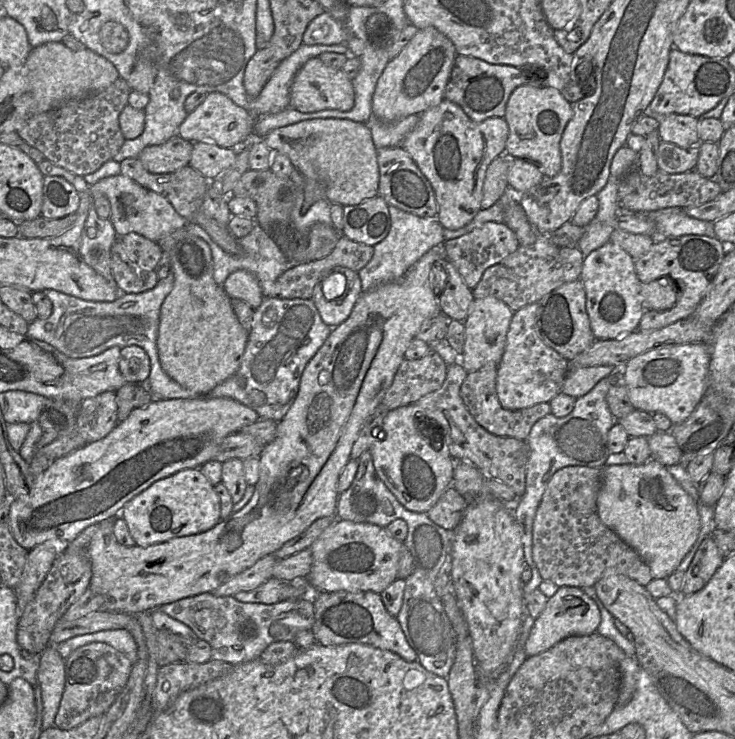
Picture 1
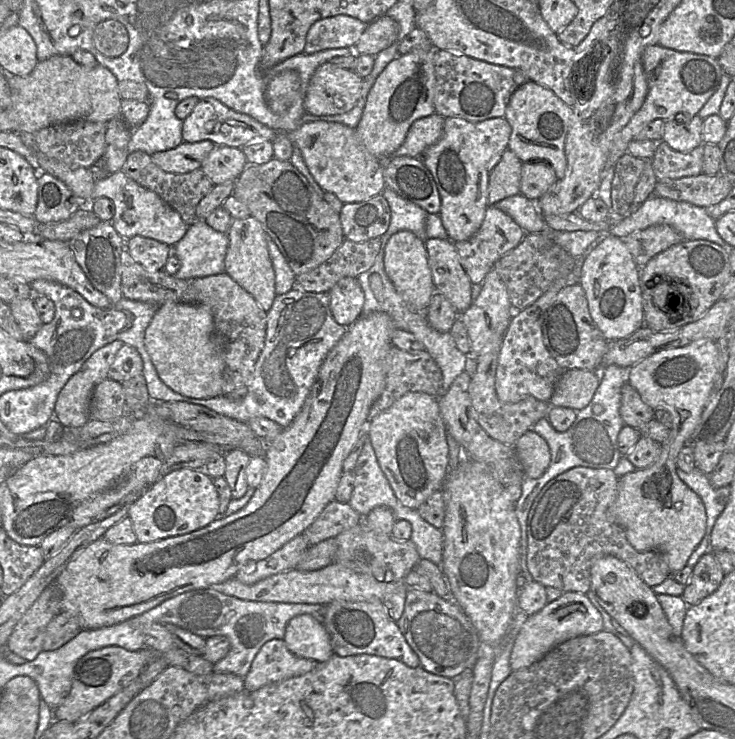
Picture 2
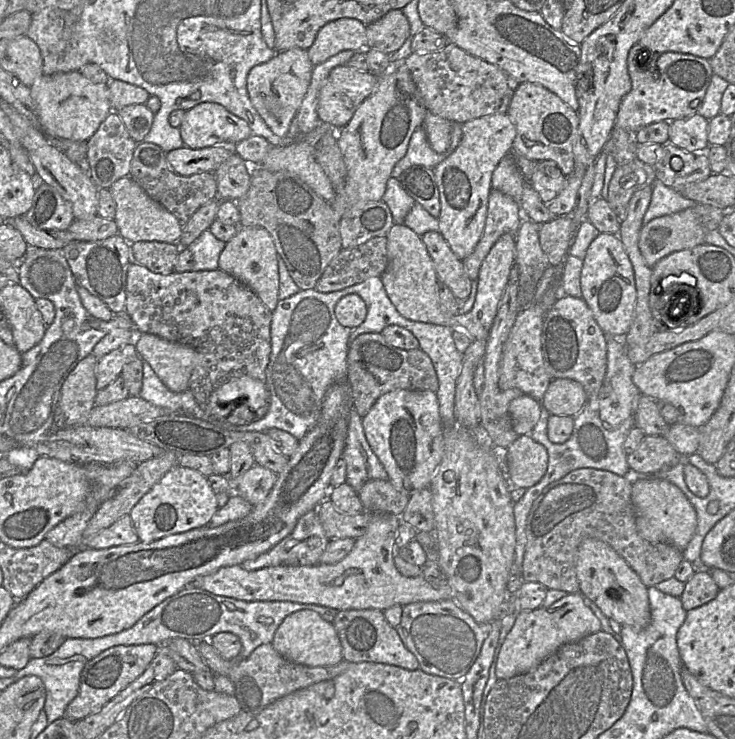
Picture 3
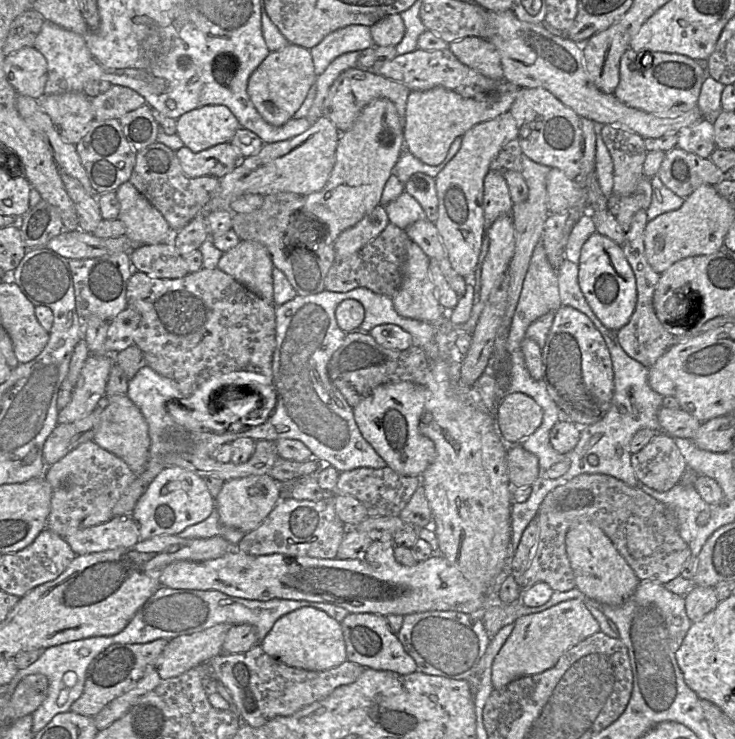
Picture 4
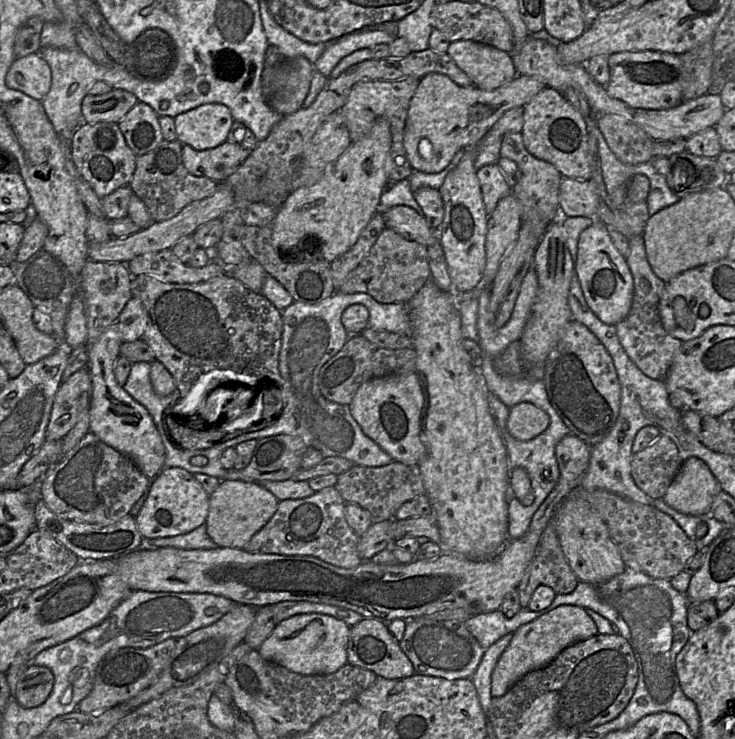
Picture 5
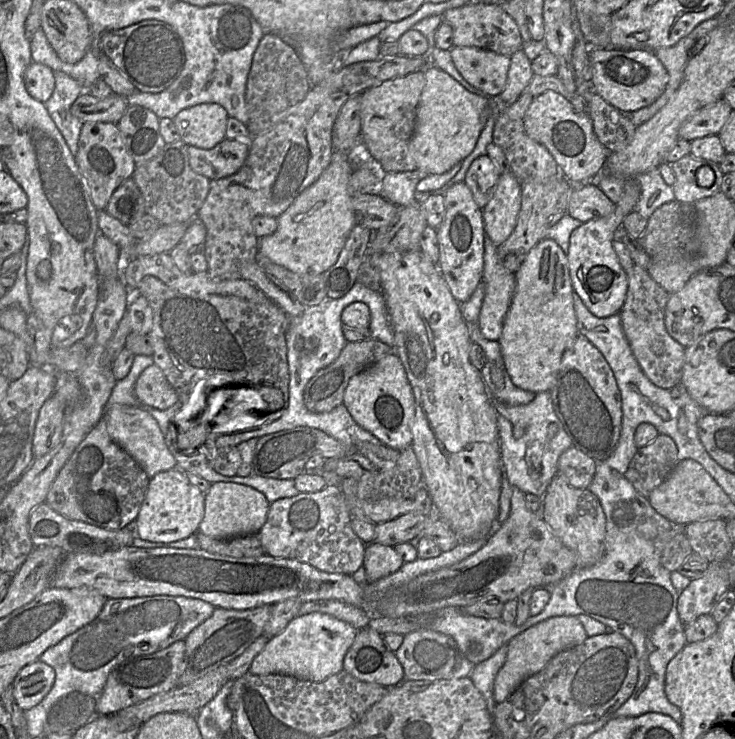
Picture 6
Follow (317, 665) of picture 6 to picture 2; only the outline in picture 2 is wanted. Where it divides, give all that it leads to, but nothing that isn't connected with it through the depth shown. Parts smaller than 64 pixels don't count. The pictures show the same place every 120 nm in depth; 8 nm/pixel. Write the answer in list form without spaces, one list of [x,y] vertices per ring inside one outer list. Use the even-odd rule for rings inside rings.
[[[310,614],[293,617],[283,638],[294,655],[324,663],[334,654],[325,626]]]

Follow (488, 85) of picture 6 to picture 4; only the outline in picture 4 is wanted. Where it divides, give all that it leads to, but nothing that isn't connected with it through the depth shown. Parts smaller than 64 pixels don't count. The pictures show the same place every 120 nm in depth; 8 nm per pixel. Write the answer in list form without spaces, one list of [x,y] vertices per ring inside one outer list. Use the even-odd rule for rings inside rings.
[[[468,36],[449,43],[448,48],[461,63],[484,76],[495,80],[505,80],[499,52],[488,40]]]

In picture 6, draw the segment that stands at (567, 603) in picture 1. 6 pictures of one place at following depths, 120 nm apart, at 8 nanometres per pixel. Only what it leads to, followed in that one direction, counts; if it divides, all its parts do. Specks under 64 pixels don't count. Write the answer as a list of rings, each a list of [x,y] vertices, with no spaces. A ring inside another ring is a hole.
[[[576,616],[548,618],[513,637],[508,642],[508,653],[494,681],[494,700],[506,700],[528,677],[541,671],[559,652],[584,642],[587,634]]]

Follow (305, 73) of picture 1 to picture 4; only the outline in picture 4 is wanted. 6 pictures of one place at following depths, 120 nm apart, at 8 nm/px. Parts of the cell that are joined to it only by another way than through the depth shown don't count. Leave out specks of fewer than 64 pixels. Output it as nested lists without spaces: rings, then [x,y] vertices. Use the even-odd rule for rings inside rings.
[[[356,65],[343,71],[330,86],[323,104],[323,116],[329,119],[340,132],[345,132],[352,127],[358,115],[366,105],[368,105],[373,100],[387,98],[395,105],[399,117],[403,120],[404,129],[404,116],[406,113],[406,104],[409,94],[410,90],[404,84],[386,78],[372,70],[359,68]]]

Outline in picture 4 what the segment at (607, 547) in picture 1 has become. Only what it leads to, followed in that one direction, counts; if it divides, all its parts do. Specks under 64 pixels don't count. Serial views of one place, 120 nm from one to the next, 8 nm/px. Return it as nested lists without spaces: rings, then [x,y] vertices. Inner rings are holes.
[[[580,474],[575,478],[573,478],[572,480],[568,481],[566,484],[555,488],[550,493],[548,493],[548,495],[542,501],[537,511],[537,514],[535,516],[535,519],[538,523],[539,530],[540,530],[539,541],[536,546],[534,555],[530,561],[530,564],[526,569],[525,573],[523,574],[523,580],[521,581],[521,585],[520,585],[521,599],[523,598],[523,593],[537,582],[548,583],[554,591],[568,591],[576,586],[575,575],[566,551],[566,534],[574,523],[589,521],[596,524],[599,528],[601,528],[604,531],[604,533],[611,539],[612,543],[614,544],[618,552],[623,556],[623,558],[626,560],[628,565],[634,571],[639,581],[650,580],[652,582],[659,582],[660,584],[665,584],[680,575],[680,572],[682,570],[685,561],[691,556],[691,551],[689,546],[681,538],[680,534],[676,530],[675,524],[673,523],[673,519],[670,516],[670,513],[660,502],[650,497],[640,487],[630,487],[624,482],[605,474]]]

